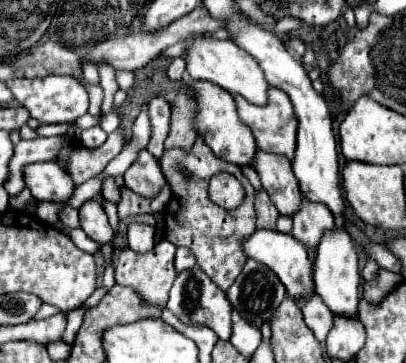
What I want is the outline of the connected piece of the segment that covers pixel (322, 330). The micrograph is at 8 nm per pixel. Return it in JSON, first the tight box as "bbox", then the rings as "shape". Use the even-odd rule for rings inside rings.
{"bbox":[303,294,333,344],"shape":[[[311,294],[309,300],[305,300],[303,304],[303,318],[305,318],[305,324],[313,330],[315,338],[323,344],[331,326],[333,326],[333,314],[331,310],[327,308],[325,302],[321,302],[319,294]]]}

